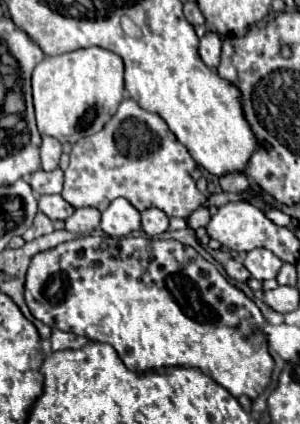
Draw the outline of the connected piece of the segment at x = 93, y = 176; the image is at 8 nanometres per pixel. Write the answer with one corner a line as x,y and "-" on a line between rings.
125,99
119,105
117,113
111,117
111,121
107,121
107,125
99,133
79,139
73,145
69,157
71,157
71,163
65,171
65,183
63,183
61,197
73,207
95,207
99,211
105,211
113,199
125,197
137,211
157,207
165,211
169,217
187,219
207,199
195,187
195,181
191,179
195,161
189,155
189,151
177,141
177,137
171,133
171,129
159,115
141,109
133,99

